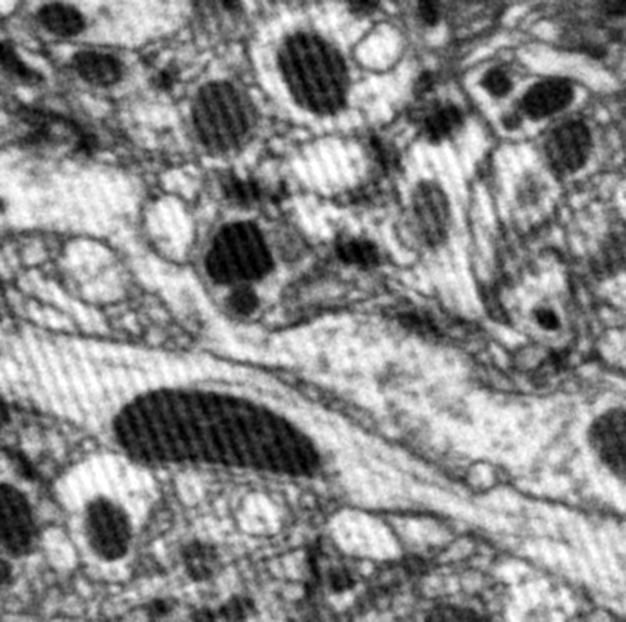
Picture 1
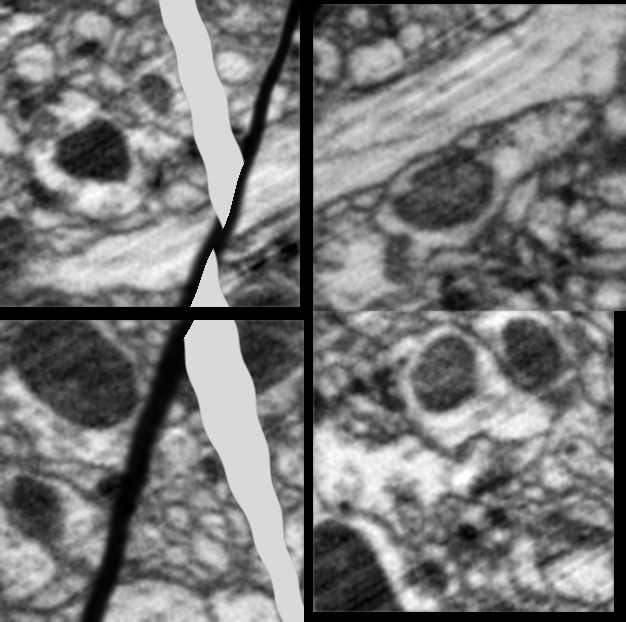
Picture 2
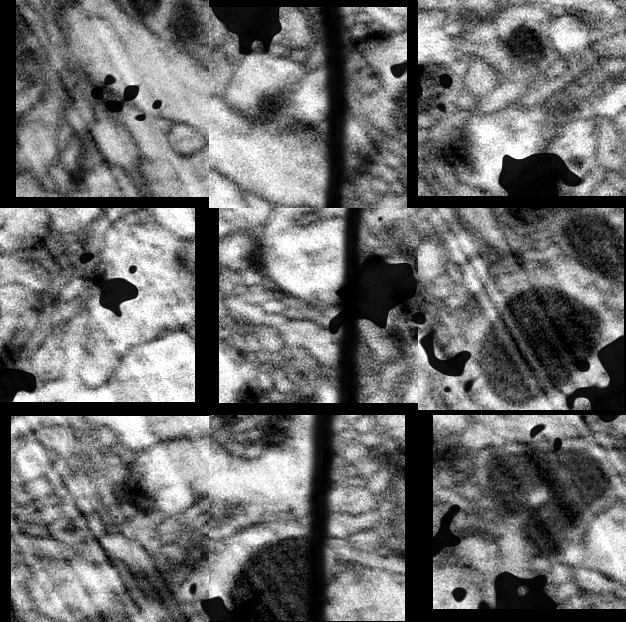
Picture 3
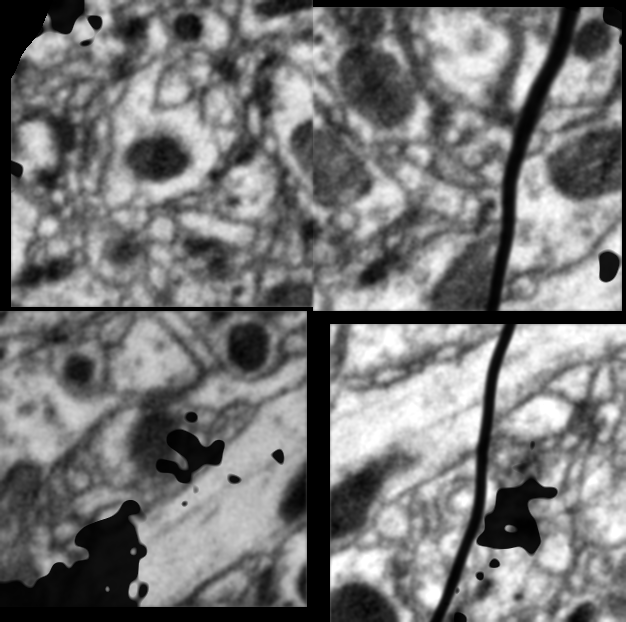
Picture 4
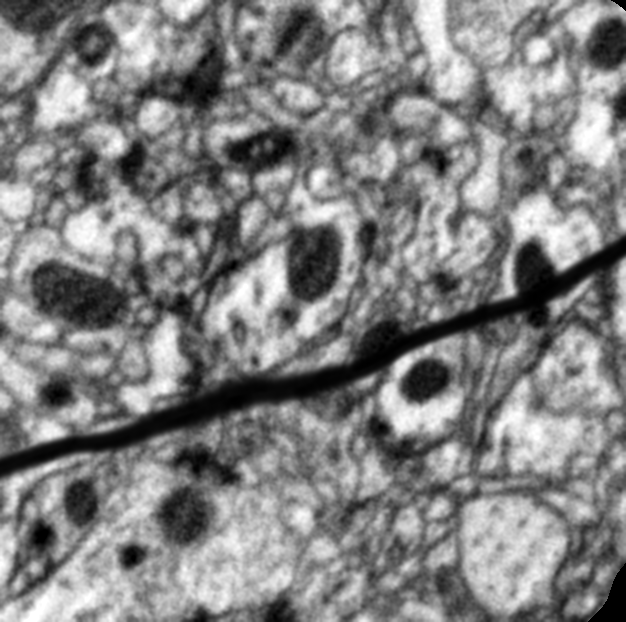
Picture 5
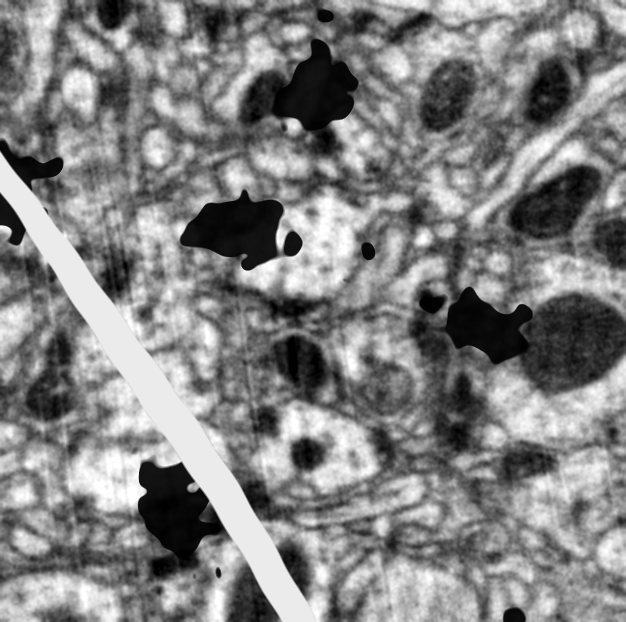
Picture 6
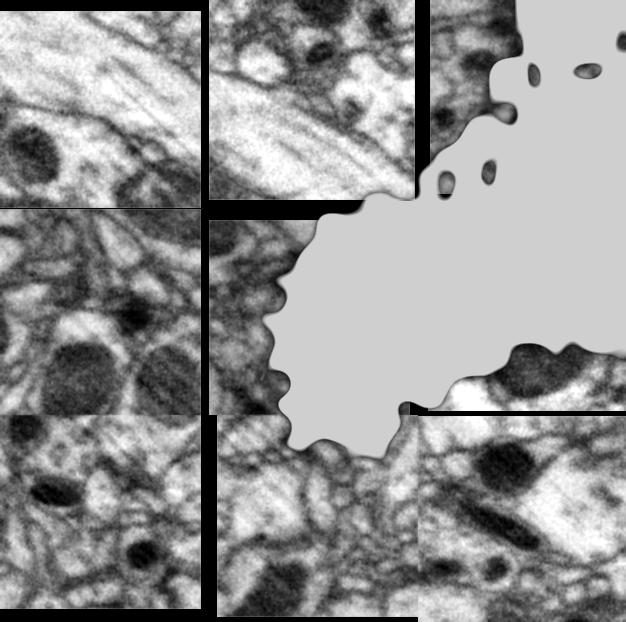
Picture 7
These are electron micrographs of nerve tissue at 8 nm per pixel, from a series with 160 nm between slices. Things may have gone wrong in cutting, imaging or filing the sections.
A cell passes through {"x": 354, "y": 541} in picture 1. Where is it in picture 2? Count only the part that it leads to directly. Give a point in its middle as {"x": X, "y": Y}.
{"x": 369, "y": 63}

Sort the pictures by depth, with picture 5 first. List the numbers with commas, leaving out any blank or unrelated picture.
5, 6, 3, 2, 7, 4, 1

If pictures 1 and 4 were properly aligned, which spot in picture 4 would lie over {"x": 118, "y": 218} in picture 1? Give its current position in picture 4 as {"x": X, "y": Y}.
{"x": 115, "y": 386}

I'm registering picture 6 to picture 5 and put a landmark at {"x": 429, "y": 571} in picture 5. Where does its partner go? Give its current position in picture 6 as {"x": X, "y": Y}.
{"x": 471, "y": 561}

